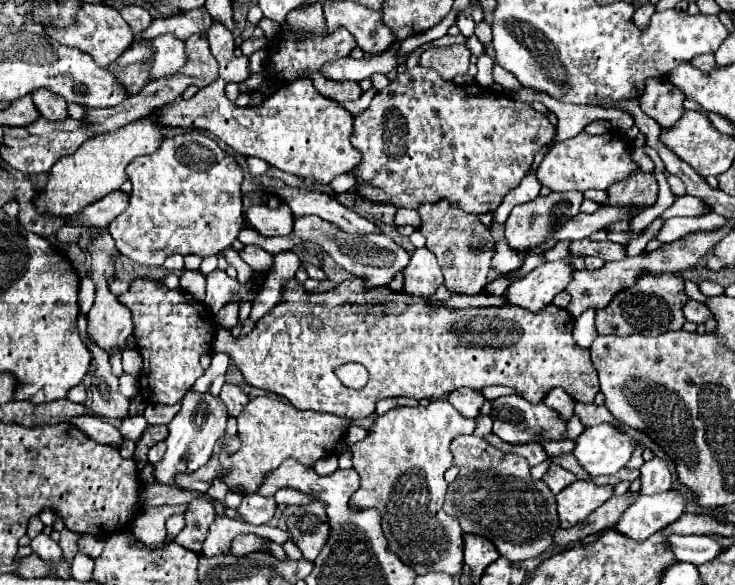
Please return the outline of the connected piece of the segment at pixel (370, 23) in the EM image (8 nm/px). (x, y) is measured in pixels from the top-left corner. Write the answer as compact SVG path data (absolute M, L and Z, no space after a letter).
M353 1L325 3L323 11L327 19L327 31L335 31L335 27L343 25L353 33L357 45L365 53L381 53L395 43L391 29L381 19L381 11L375 13Z

